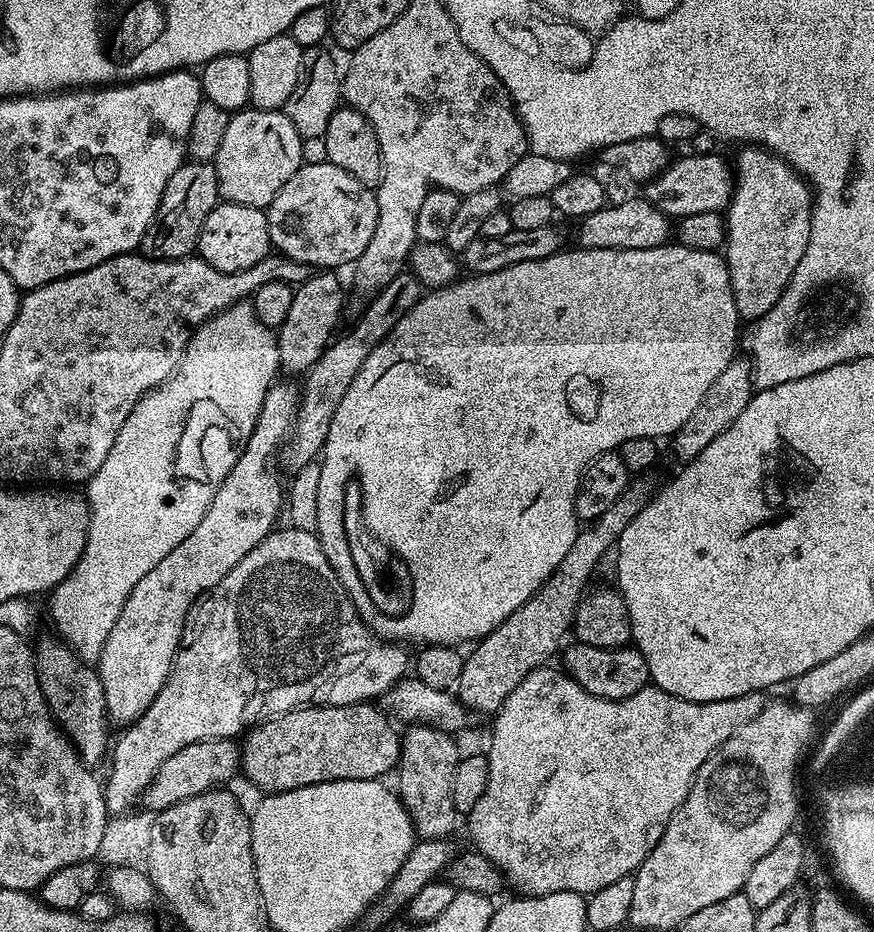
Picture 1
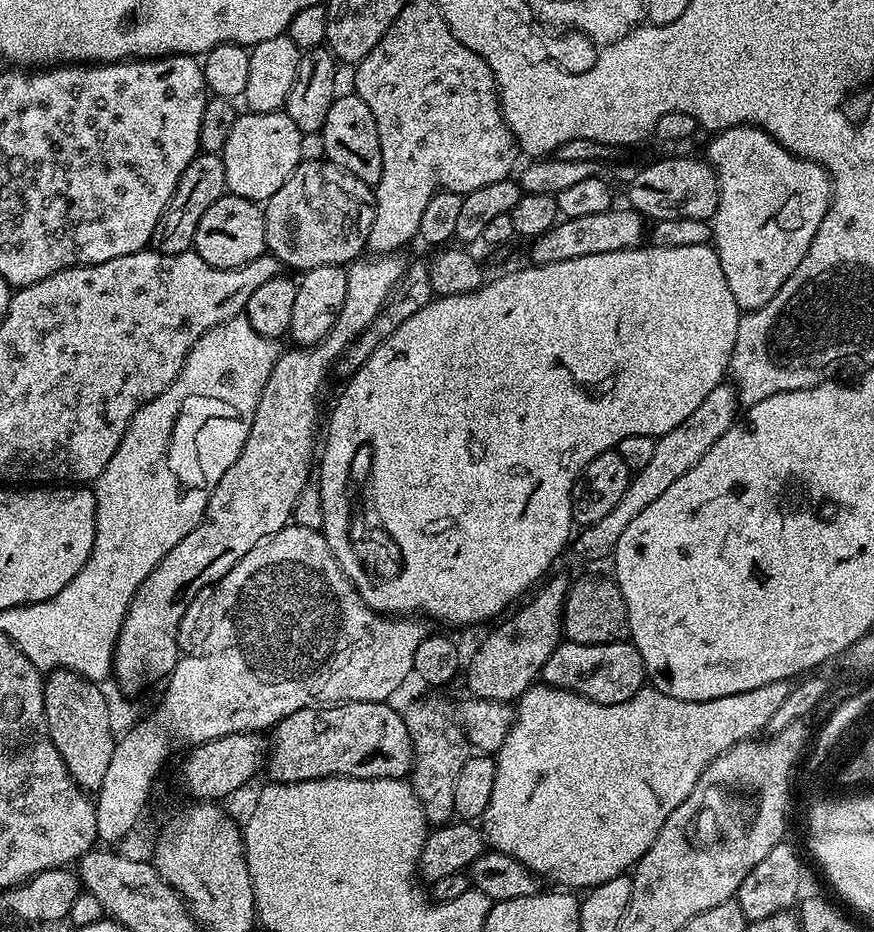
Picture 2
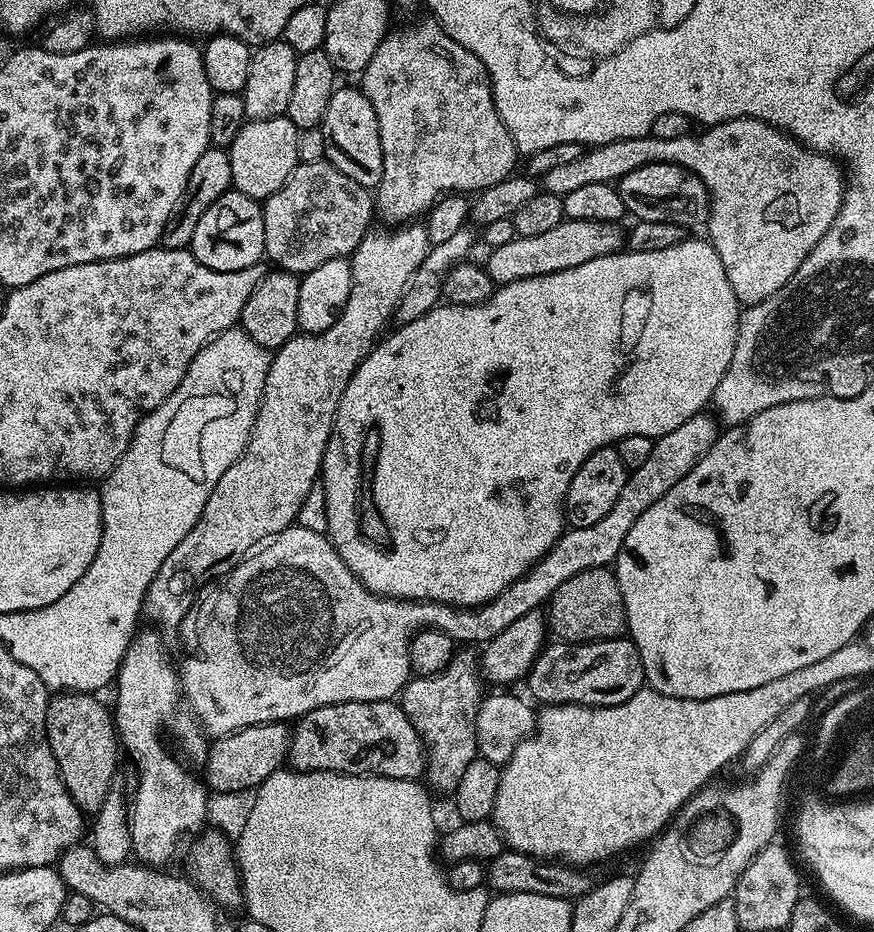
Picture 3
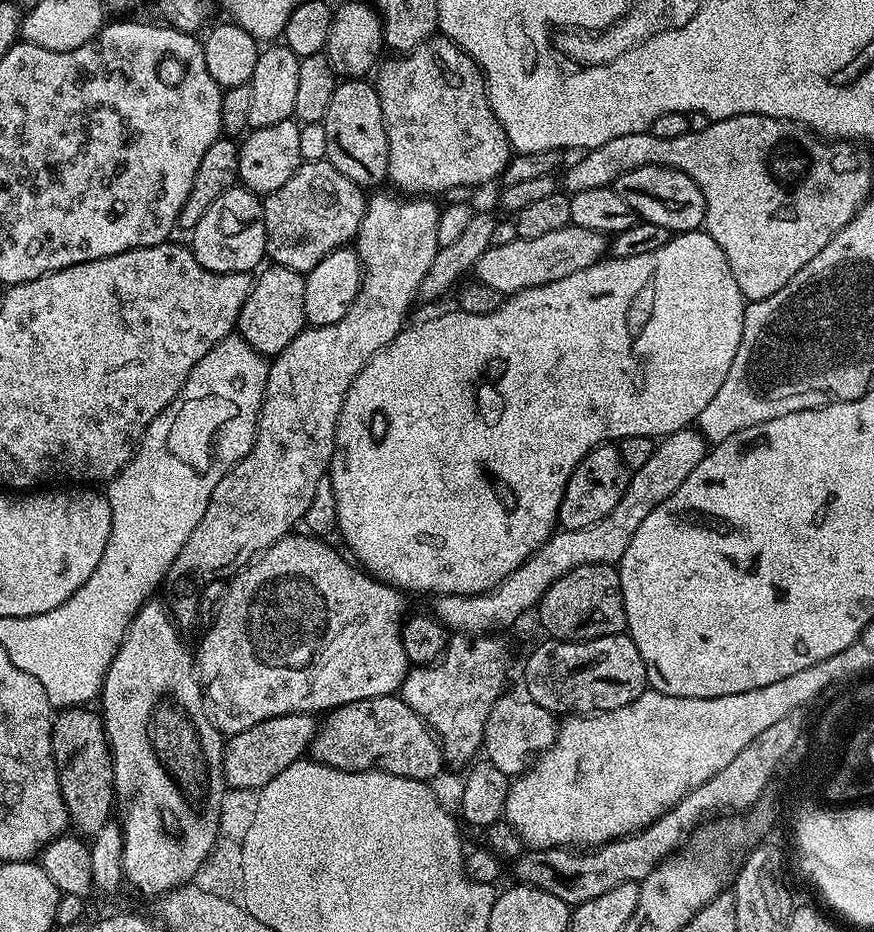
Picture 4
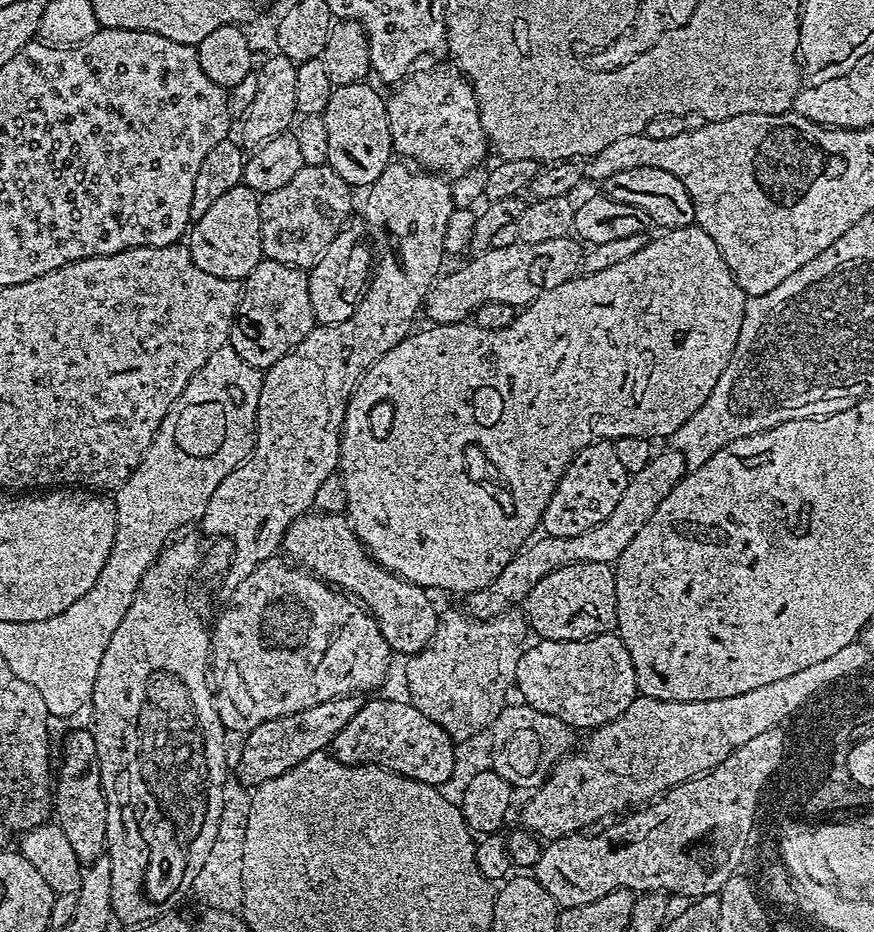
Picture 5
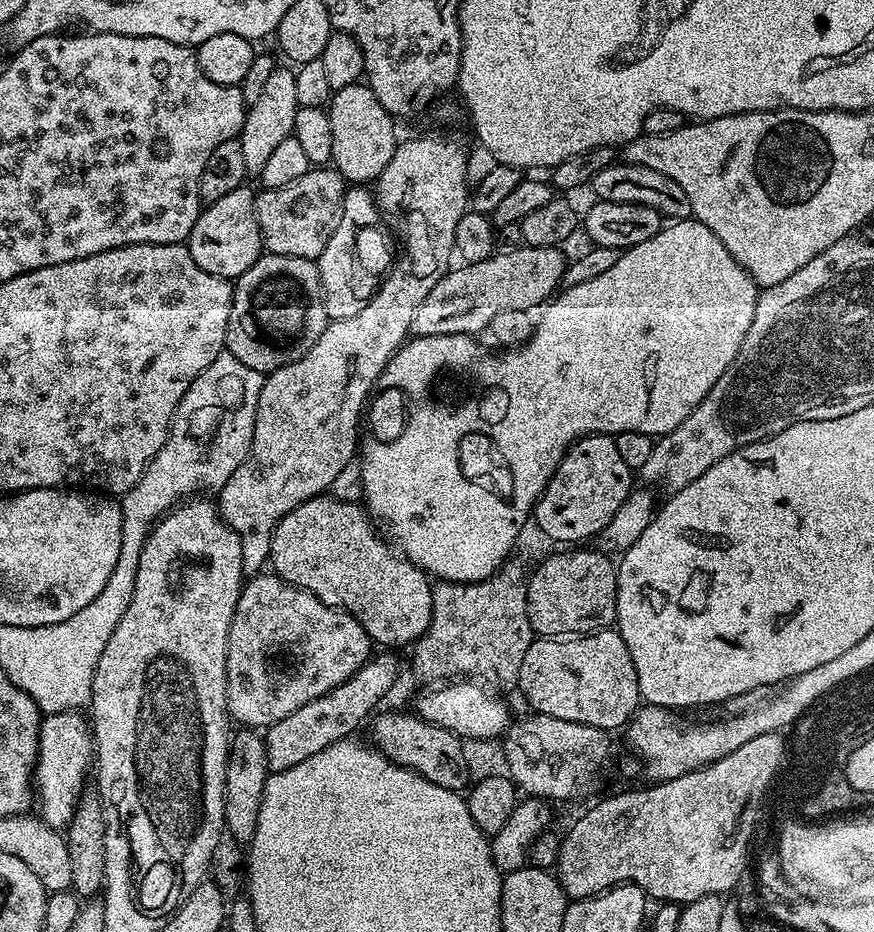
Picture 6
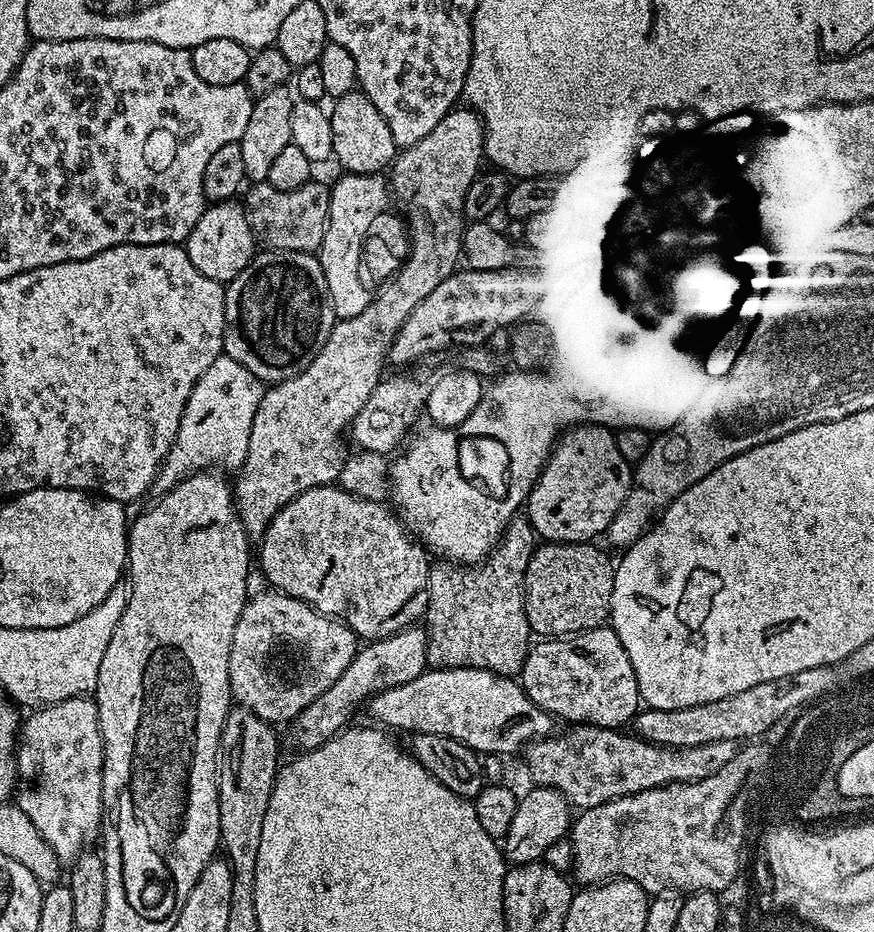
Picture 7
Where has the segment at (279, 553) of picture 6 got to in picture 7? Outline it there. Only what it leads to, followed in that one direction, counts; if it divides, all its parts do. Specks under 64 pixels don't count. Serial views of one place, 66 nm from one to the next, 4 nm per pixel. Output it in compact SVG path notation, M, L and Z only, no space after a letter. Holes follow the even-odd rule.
M336 484L311 488L278 510L258 548L260 568L275 591L285 592L322 614L341 620L361 641L381 640L413 627L419 621L416 619L427 613L429 553L387 503L356 497Z

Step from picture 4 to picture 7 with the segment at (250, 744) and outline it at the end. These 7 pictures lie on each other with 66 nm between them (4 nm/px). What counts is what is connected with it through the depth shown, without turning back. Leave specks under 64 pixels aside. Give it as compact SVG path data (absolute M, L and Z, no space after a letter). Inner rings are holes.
M413 626L400 632L390 634L381 640L365 643L357 651L355 658L342 670L342 678L326 690L310 706L306 706L291 721L292 736L301 744L301 749L311 750L322 746L330 738L349 727L352 715L363 709L372 697L382 694L382 690L390 690L394 686L402 686L402 682L414 682L429 667L428 633L423 627Z

